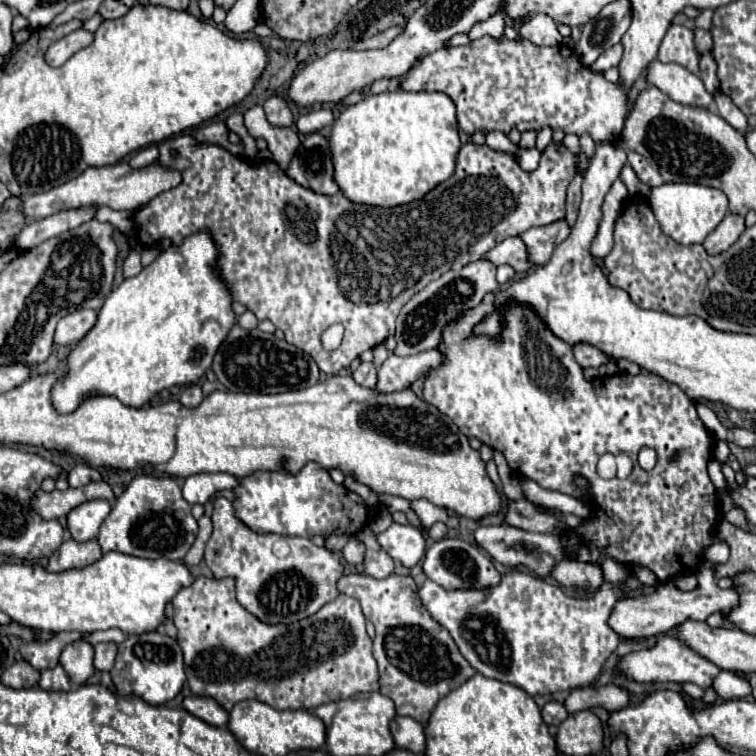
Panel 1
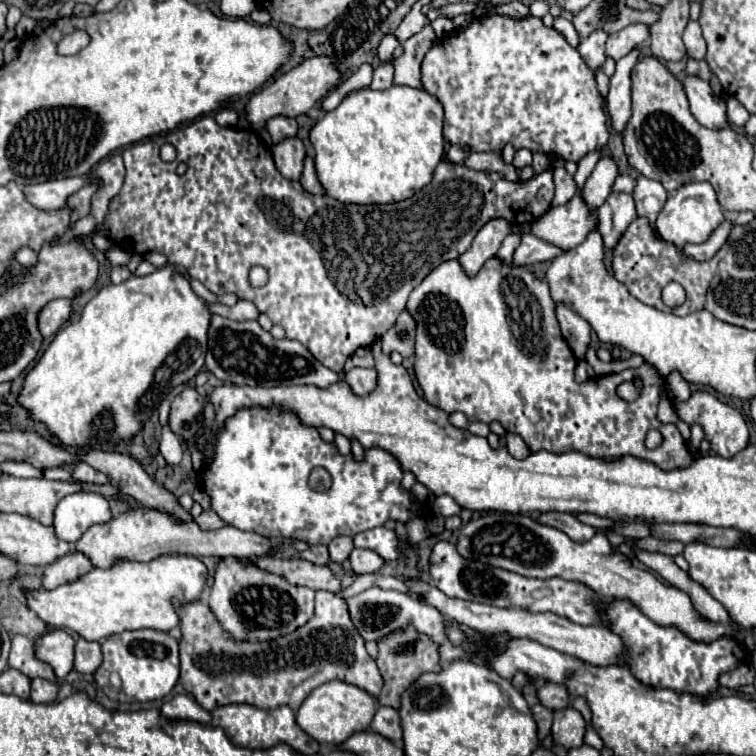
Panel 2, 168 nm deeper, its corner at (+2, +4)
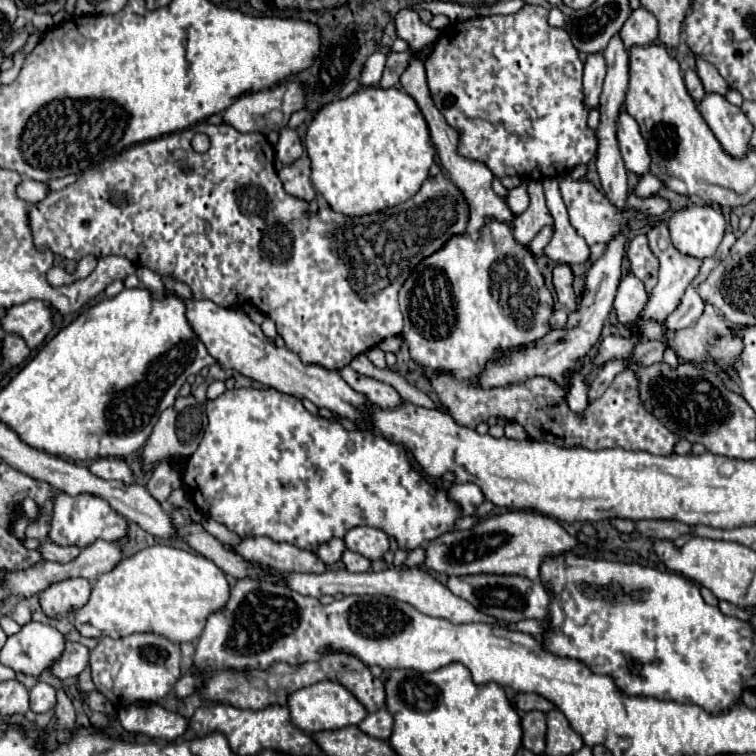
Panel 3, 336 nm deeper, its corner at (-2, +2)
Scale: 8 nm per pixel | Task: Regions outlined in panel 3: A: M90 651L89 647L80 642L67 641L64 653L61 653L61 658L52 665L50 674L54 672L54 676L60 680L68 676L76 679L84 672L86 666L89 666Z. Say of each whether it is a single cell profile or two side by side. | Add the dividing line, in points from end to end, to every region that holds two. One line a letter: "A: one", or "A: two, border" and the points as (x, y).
A: one

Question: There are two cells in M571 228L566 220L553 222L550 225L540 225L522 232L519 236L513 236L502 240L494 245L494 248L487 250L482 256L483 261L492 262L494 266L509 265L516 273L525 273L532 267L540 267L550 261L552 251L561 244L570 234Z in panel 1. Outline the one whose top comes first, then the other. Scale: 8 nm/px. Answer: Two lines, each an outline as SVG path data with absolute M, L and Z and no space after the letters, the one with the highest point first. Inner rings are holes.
M566 220L540 225L522 232L522 239L527 249L527 258L532 267L540 267L550 261L552 251L570 234L571 228Z
M513 236L502 240L487 250L482 256L483 261L492 262L494 266L509 265L516 273L525 273L532 269L531 262L527 258L527 249L519 236Z

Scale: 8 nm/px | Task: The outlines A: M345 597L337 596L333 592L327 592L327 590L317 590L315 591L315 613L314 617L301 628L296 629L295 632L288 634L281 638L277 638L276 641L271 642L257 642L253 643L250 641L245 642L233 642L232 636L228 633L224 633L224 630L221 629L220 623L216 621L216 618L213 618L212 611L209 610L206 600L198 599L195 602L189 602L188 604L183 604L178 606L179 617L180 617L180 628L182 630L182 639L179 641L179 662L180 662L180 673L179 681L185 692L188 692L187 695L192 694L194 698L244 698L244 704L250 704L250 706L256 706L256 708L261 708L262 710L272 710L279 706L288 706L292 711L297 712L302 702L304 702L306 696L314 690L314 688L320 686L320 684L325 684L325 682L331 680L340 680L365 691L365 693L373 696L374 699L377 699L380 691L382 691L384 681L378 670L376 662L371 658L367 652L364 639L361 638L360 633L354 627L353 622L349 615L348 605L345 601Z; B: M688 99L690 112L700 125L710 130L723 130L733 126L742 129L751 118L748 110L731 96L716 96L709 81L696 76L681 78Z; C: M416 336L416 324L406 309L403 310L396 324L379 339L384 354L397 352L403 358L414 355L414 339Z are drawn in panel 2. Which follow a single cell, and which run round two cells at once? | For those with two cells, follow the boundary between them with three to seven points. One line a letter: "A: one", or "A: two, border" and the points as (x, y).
A: one
B: two, border (725, 98), (727, 118), (732, 125)
C: one

